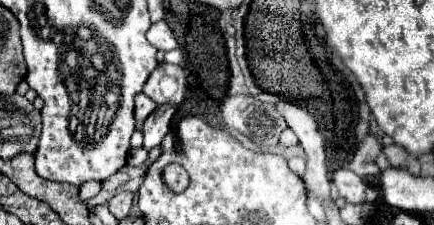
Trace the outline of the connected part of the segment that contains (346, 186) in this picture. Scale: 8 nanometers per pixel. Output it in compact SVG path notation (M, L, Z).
M338 171L334 175L334 185L338 187L340 197L348 203L366 203L366 183L352 171Z

